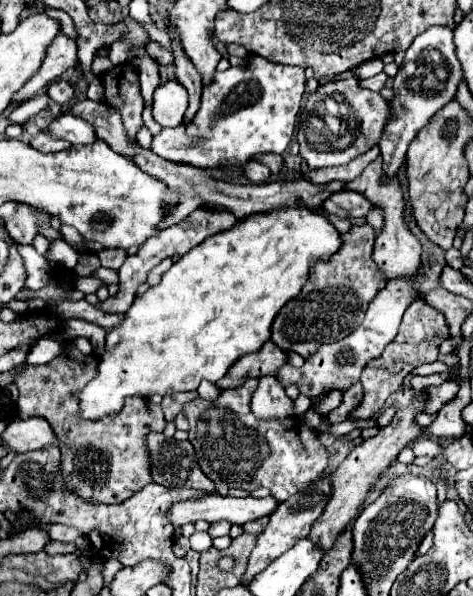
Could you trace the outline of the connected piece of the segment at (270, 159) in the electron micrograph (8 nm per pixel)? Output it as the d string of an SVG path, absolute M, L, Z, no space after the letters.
M259 154L255 156L255 160L259 164L265 164L273 174L279 174L281 172L281 164L283 164L283 158L279 154Z

